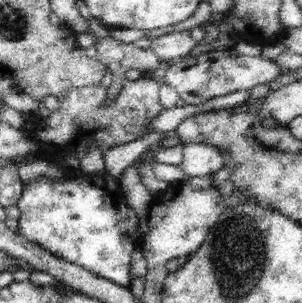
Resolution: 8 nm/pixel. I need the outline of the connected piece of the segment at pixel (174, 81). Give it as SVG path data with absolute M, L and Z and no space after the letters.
M213 50L173 62L166 70L164 78L179 93L183 102L195 106L238 90L250 90L258 84L269 83L279 76L282 70L284 69L281 65L275 61L265 61L261 56L240 55L232 50L227 53Z

